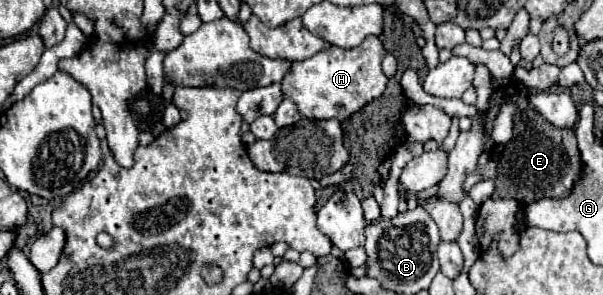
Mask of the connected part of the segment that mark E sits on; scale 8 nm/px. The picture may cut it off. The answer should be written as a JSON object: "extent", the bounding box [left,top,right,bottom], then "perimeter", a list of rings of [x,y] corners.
{"extent":[490,102,584,204],"perimeter":[[[528,102],[526,110],[514,122],[514,134],[508,144],[496,144],[490,158],[498,166],[494,198],[516,198],[530,204],[542,198],[562,198],[570,194],[574,184],[582,178],[584,162],[578,150],[574,130],[558,130],[542,118]]]}

